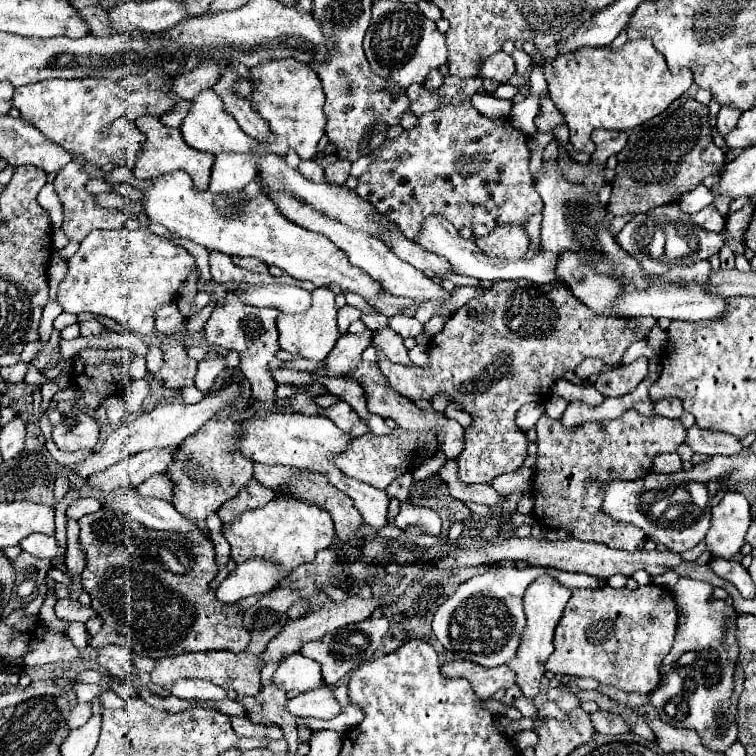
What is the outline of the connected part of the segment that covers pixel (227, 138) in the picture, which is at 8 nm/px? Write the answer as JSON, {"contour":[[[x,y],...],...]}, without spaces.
{"contour":[[[212,89],[202,91],[200,95],[196,95],[192,99],[192,109],[186,115],[180,131],[184,135],[184,141],[190,147],[212,153],[212,155],[218,155],[218,153],[252,153],[254,155],[254,153],[258,153],[258,147],[260,147],[260,143],[256,143],[256,139],[252,139],[252,137],[244,135],[244,131],[240,131],[234,117],[224,113],[222,101]]]}

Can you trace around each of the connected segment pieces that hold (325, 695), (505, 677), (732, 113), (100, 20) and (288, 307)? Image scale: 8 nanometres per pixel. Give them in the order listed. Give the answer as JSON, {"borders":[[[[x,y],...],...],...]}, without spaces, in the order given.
{"borders":[[[[328,685],[288,699],[286,707],[296,717],[316,717],[316,719],[332,719],[342,711]]],[[[452,661],[442,665],[442,673],[452,679],[454,677],[468,679],[480,699],[490,699],[500,689],[510,689],[516,683],[516,675],[508,665],[486,669],[468,661]]],[[[722,107],[720,113],[718,113],[718,123],[716,123],[716,131],[726,137],[738,123],[738,117],[740,117],[742,111],[738,109],[732,109],[732,107]]],[[[84,7],[78,11],[80,19],[84,19],[92,31],[92,35],[110,35],[110,25],[108,25],[108,17],[104,9],[98,7]]],[[[242,285],[240,289],[234,289],[242,293],[244,303],[258,305],[258,307],[276,307],[282,313],[304,313],[308,311],[308,305],[312,305],[310,291],[304,291],[300,287],[290,285]]]]}

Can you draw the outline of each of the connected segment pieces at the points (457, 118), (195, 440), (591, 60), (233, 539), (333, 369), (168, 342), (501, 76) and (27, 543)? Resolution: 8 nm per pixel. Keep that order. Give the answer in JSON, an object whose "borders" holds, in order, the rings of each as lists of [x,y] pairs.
{"borders":[[[[472,103],[458,107],[446,105],[432,113],[420,115],[418,125],[404,131],[396,139],[386,139],[378,147],[380,155],[372,167],[358,177],[356,191],[366,197],[380,213],[394,221],[408,239],[416,239],[424,217],[432,213],[444,215],[460,231],[464,239],[478,239],[488,235],[496,225],[524,225],[528,217],[543,210],[543,202],[532,185],[528,171],[530,149],[528,137],[514,129],[508,119],[488,119],[480,115]]],[[[210,419],[196,433],[188,435],[180,445],[180,455],[176,455],[176,463],[172,463],[172,467],[168,467],[164,475],[168,475],[174,483],[172,505],[186,519],[204,521],[252,479],[254,463],[240,455],[240,451],[236,451],[236,439],[240,439],[238,421]]],[[[648,39],[626,41],[620,51],[610,51],[608,47],[598,47],[598,51],[580,51],[580,55],[558,55],[552,61],[544,63],[544,77],[548,81],[550,99],[564,113],[566,125],[570,129],[570,143],[576,151],[594,153],[594,143],[590,141],[590,133],[594,129],[618,129],[628,131],[634,129],[648,119],[660,115],[674,99],[684,95],[694,83],[694,75],[688,69],[672,75],[664,63],[664,55],[652,47]]],[[[272,499],[260,509],[242,513],[234,523],[222,525],[222,531],[230,543],[230,555],[234,563],[244,563],[248,559],[260,557],[282,565],[282,569],[286,571],[312,561],[316,551],[330,547],[336,535],[328,511],[324,511],[316,503],[302,499]]],[[[368,329],[362,335],[352,335],[352,333],[344,333],[334,351],[320,361],[324,371],[316,371],[316,377],[344,377],[348,375],[348,371],[352,371],[352,367],[356,367],[356,363],[360,363],[360,355],[362,351],[372,343],[372,331]]],[[[172,335],[162,341],[162,349],[164,349],[164,367],[158,373],[154,373],[154,379],[170,389],[182,389],[192,385],[198,363],[190,361],[186,345],[176,335]]],[[[504,51],[492,53],[480,69],[480,77],[488,77],[498,83],[506,83],[512,75],[514,75],[514,61]]],[[[40,533],[24,537],[24,541],[20,541],[20,547],[24,551],[28,551],[30,555],[34,555],[34,557],[46,557],[46,559],[52,559],[52,557],[62,553],[62,549],[58,547],[54,537],[40,535]]]]}

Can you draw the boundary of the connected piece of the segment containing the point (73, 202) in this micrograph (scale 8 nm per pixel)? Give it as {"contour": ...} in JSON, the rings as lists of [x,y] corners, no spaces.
{"contour":[[[70,161],[60,173],[58,177],[54,179],[54,185],[56,185],[56,191],[64,203],[64,223],[62,223],[62,231],[66,233],[66,237],[72,241],[72,243],[80,243],[90,231],[94,229],[120,229],[124,227],[126,223],[126,215],[122,211],[116,211],[116,209],[104,209],[104,207],[98,207],[96,205],[96,199],[92,193],[86,191],[86,184],[92,179],[88,175],[88,171],[82,167],[82,163],[78,161]]]}

